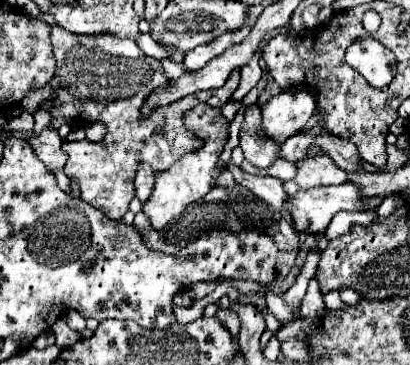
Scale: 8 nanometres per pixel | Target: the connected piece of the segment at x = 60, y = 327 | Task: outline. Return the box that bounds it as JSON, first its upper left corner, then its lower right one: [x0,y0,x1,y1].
[51,319,81,349]

